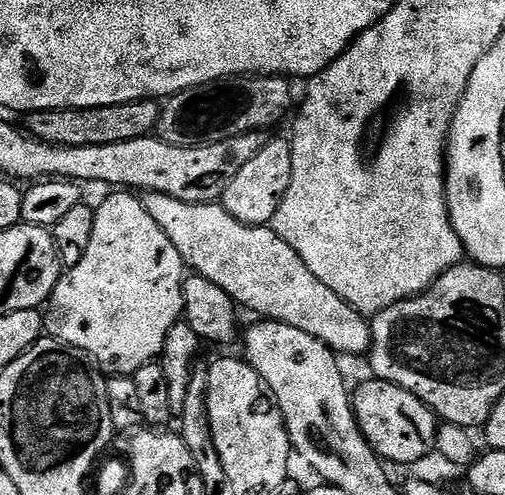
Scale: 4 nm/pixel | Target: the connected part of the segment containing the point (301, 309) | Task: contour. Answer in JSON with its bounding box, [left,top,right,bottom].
[141,193,373,356]

